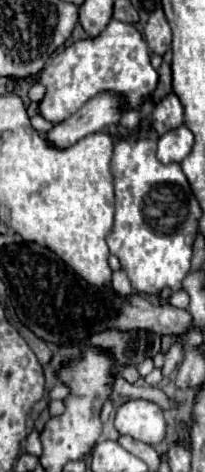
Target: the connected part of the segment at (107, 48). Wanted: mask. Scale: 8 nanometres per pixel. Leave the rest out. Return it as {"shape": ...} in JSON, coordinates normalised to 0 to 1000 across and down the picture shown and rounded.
{"shape":[[[541,40],[532,53],[454,83],[405,83],[405,87],[366,87],[346,100],[327,100],[307,112],[268,117],[268,125],[249,129],[249,138],[200,155],[200,176],[220,180],[229,197],[220,210],[200,214],[200,244],[229,256],[317,256],[327,248],[346,248],[424,210],[444,210],[473,193],[571,193],[590,201],[610,201],[629,210],[629,231],[668,231],[756,189],[766,180],[766,150],[737,142],[727,133],[727,95],[707,91],[707,83],[688,78],[688,70],[659,61],[659,53],[639,49],[590,49]]]}

